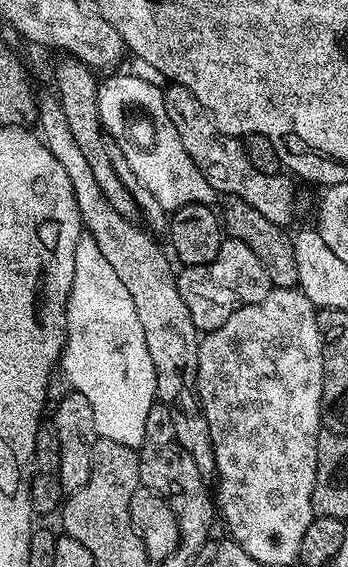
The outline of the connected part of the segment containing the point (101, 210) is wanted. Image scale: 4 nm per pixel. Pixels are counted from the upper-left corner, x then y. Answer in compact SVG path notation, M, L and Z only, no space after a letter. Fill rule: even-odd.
M52 95L42 100L40 97L35 124L41 127L39 135L42 144L51 150L51 154L55 154L55 158L59 158L59 166L63 166L63 170L67 170L67 178L71 178L84 231L99 246L107 262L111 262L111 268L115 274L119 274L123 286L127 286L131 302L135 302L139 324L143 326L143 338L147 338L147 350L155 366L157 399L171 414L171 422L175 422L177 441L189 451L191 458L195 458L195 466L199 466L201 473L207 478L212 477L217 470L213 439L197 398L201 336L191 318L191 310L187 310L187 302L183 302L183 294L177 285L175 271L169 265L170 257L166 249L161 249L139 225L133 224L137 222L119 214L119 210L107 202L103 190L99 190L99 182L95 182L95 174L91 174L91 165L83 158L67 126L67 118L63 118L61 103Z

